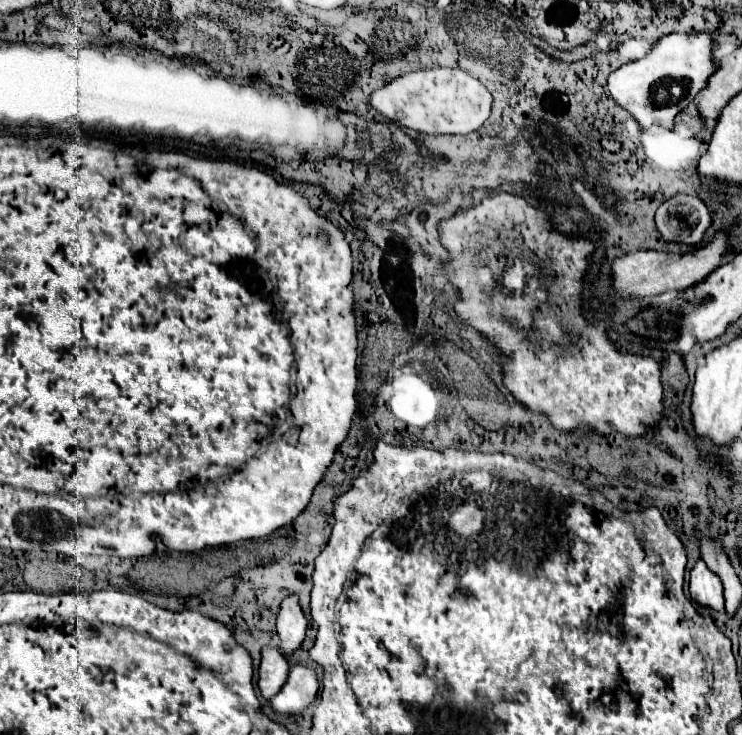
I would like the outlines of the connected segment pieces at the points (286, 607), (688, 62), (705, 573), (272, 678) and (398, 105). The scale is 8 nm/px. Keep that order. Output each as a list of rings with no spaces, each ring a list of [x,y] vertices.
[[[296,597],[284,599],[276,625],[278,625],[280,649],[284,651],[284,655],[292,657],[302,647],[302,643],[306,639],[306,629],[308,629],[308,621],[306,621]]]
[[[670,33],[660,37],[652,49],[638,61],[632,61],[620,69],[616,69],[614,73],[610,73],[606,89],[610,93],[610,99],[616,101],[616,105],[620,105],[622,109],[626,109],[628,113],[634,115],[634,119],[638,121],[640,129],[650,129],[654,123],[662,125],[662,127],[670,127],[674,117],[694,101],[694,97],[698,95],[698,91],[704,87],[704,83],[708,81],[710,73],[714,71],[712,59],[712,37],[708,33]]]
[[[700,559],[696,567],[690,573],[690,597],[712,611],[722,613],[724,611],[724,595],[722,595],[722,583],[720,579],[704,565]]]
[[[276,645],[266,647],[262,651],[258,687],[260,687],[260,693],[266,701],[270,701],[282,689],[282,685],[286,683],[288,671],[290,671],[290,663]]]
[[[422,69],[394,79],[382,89],[374,91],[370,103],[384,119],[400,121],[404,127],[422,135],[466,135],[478,131],[492,111],[492,93],[488,87],[468,77],[462,69]]]

